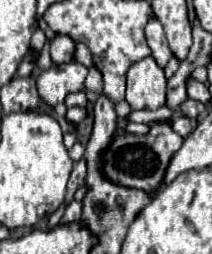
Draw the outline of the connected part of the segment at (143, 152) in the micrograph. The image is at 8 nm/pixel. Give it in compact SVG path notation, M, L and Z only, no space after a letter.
M151 127L151 131L141 137L131 135L131 133L115 135L113 143L109 145L109 149L105 153L103 171L111 181L115 181L119 185L155 193L163 185L167 165L169 165L173 153L179 151L179 147L181 147L181 135L177 135L171 127Z

